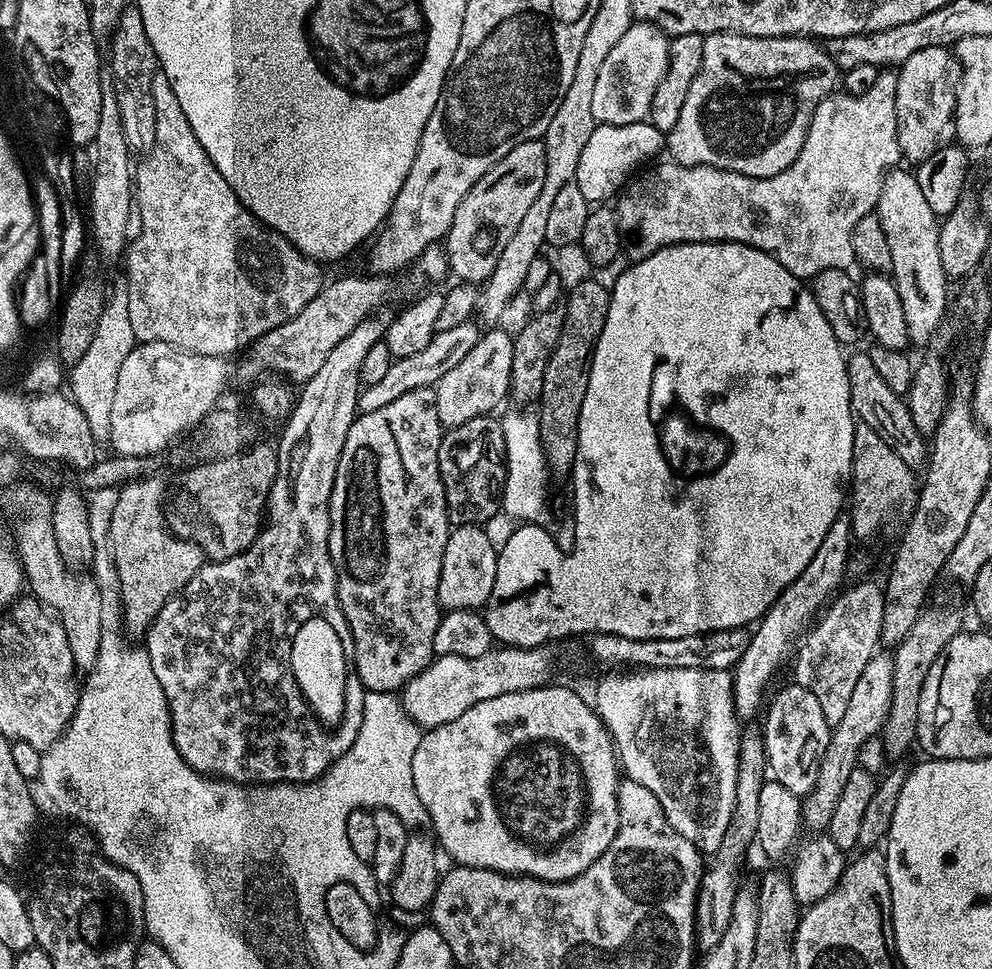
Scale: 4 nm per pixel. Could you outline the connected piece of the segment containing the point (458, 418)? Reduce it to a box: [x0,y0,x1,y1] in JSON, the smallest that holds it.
[436,326,514,429]

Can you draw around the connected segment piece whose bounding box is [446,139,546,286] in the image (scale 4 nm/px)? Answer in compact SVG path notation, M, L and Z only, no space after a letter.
M543 139L527 140L506 158L502 158L493 168L486 170L474 186L458 202L458 210L454 210L454 222L446 237L448 254L448 271L457 281L465 284L483 285L490 278L494 266L498 266L498 257L510 238L518 234L518 226L522 217L538 194L542 194L542 186L546 182L546 146Z

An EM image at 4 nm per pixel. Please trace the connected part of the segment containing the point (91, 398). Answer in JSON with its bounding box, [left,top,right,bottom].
[70,290,138,446]

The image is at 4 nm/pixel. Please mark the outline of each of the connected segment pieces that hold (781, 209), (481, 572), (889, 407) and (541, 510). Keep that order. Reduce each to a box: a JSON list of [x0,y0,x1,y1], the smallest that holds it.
[[614,70,902,278],[438,524,498,610],[847,350,930,470],[500,411,550,522]]

